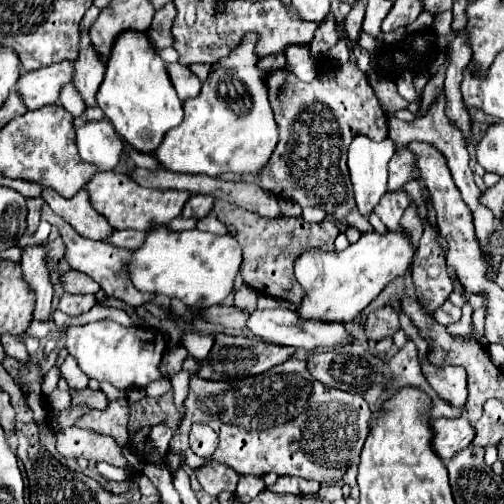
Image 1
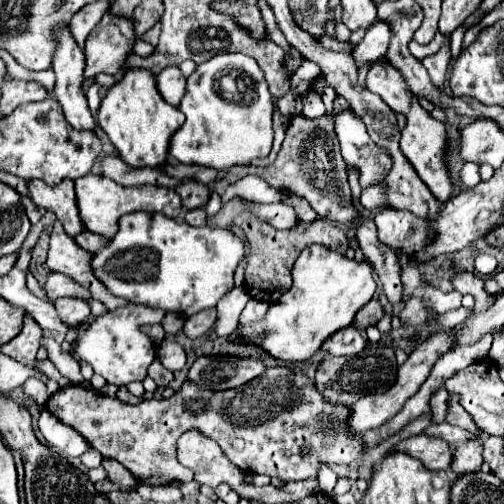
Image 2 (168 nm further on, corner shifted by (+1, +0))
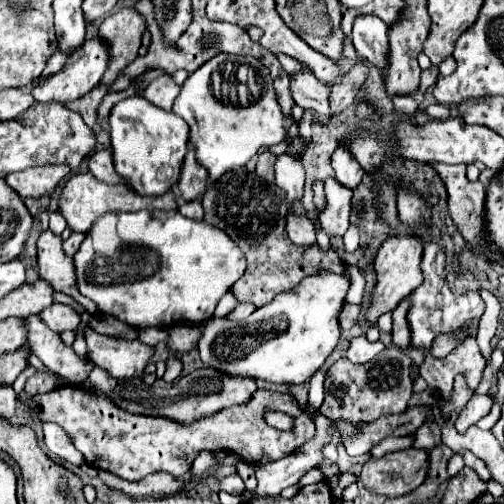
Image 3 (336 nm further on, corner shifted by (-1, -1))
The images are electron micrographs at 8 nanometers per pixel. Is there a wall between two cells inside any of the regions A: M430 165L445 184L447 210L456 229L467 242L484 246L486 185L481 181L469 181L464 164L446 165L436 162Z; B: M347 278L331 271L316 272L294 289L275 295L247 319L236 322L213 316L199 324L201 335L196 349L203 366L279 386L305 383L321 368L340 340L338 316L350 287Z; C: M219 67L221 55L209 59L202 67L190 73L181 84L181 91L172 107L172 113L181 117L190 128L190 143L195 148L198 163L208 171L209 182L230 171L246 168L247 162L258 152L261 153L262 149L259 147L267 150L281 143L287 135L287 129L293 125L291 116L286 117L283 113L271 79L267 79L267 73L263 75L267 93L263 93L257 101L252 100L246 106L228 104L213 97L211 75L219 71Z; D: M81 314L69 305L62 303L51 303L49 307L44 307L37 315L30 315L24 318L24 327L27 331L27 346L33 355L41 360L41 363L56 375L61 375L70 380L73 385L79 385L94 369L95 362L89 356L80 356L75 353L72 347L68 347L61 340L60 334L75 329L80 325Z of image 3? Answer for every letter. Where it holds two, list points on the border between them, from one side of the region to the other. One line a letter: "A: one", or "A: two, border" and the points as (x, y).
A: one
B: one
C: one
D: two, border (38, 313), (38, 316), (52, 330), (59, 334)

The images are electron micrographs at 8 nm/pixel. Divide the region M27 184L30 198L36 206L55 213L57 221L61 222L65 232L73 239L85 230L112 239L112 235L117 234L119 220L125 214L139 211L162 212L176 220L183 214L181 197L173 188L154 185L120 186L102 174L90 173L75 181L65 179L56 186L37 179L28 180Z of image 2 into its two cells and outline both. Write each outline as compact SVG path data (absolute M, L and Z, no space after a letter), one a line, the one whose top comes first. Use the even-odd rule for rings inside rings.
M94 173L77 178L74 185L77 207L85 229L107 236L109 239L112 239L112 235L117 234L119 220L125 214L139 211L162 212L165 216L176 220L179 220L183 214L181 197L173 188L154 185L120 186L111 178Z
M37 179L28 180L27 184L31 200L41 209L55 213L68 236L74 239L86 230L77 207L73 180L65 179L56 186Z

